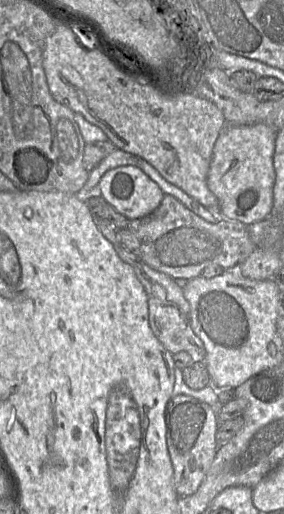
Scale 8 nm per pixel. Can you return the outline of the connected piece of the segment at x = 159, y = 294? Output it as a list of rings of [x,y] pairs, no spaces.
[[[94,214],[91,215],[99,231],[113,245],[120,259],[133,268],[136,277],[143,285],[148,298],[149,324],[156,338],[171,354],[185,351],[192,356],[194,362],[203,363],[206,355],[205,347],[200,338],[192,330],[190,305],[176,280],[154,270],[139,256],[124,248],[119,241],[119,230],[110,221]]]

